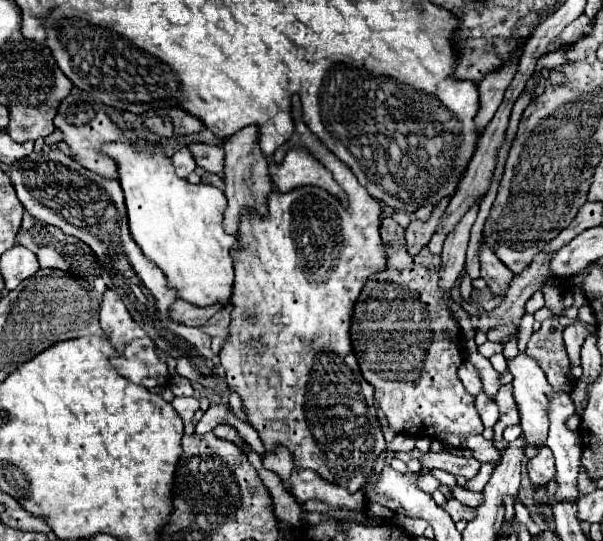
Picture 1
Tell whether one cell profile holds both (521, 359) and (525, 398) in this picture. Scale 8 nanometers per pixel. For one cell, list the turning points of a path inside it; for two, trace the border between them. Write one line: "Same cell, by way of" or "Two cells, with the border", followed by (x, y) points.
Same cell, by way of (522, 379)

